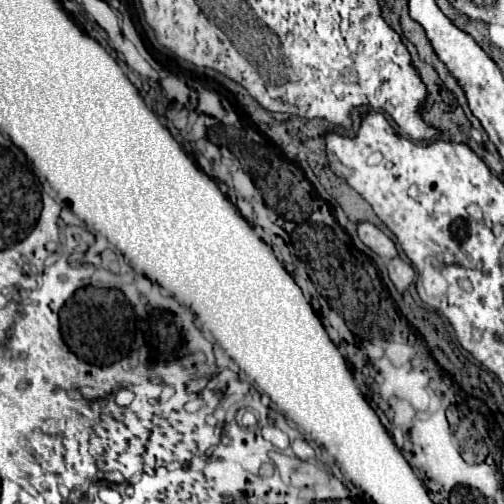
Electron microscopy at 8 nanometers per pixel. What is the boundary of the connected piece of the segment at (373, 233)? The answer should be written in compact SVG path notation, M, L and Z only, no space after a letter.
M359 222L357 224L357 236L361 238L361 242L371 248L375 254L383 256L383 258L393 258L397 256L397 250L395 250L395 244L377 228L373 226L371 222Z

